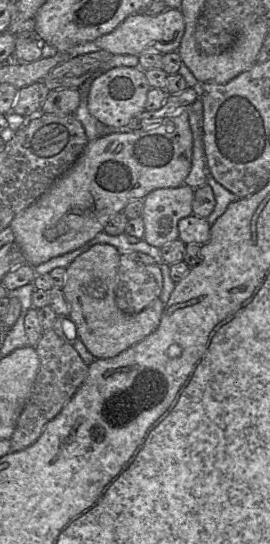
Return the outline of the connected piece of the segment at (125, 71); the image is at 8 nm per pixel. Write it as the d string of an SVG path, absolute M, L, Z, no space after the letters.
M120 66L112 68L93 79L88 94L90 114L105 126L127 127L145 110L147 94L151 89L140 67Z

